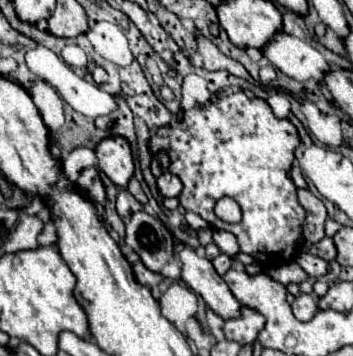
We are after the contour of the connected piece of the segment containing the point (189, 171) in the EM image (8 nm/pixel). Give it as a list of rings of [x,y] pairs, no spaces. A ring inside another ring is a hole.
[[[234,92],[228,100],[210,100],[204,106],[186,110],[182,116],[180,132],[166,132],[166,128],[154,130],[150,138],[150,152],[166,150],[170,158],[170,172],[176,174],[184,188],[178,196],[180,204],[202,216],[216,230],[228,230],[238,238],[238,246],[242,252],[254,256],[262,268],[280,266],[292,262],[298,250],[300,226],[304,222],[304,208],[296,200],[296,186],[290,178],[290,166],[294,160],[294,150],[298,146],[298,130],[290,120],[280,120],[274,116],[272,108],[262,98],[248,98],[244,92]],[[222,198],[234,198],[242,208],[240,224],[226,224],[214,214],[214,204]]]

